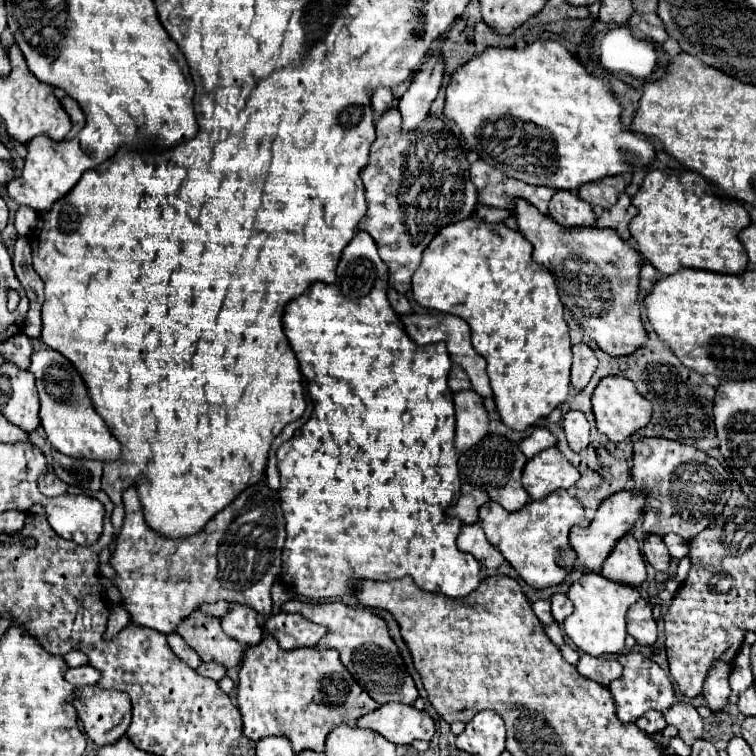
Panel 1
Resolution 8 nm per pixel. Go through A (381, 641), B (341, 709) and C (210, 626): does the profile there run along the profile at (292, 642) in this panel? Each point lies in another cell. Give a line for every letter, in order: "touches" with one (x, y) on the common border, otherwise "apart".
A: touches (312, 621)
B: touches (287, 649)
C: apart

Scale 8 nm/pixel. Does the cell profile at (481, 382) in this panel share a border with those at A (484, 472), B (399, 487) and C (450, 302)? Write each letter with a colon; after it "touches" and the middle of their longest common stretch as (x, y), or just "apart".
A: apart
B: touches (417, 342)
C: touches (472, 345)

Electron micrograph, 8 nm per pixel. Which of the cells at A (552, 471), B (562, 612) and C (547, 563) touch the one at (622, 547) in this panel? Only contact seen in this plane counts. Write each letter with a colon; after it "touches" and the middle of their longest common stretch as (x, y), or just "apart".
A: apart
B: apart
C: apart

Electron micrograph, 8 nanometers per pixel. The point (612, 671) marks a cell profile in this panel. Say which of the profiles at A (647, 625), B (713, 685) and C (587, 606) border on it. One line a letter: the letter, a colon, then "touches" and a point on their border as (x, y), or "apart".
A: apart
B: apart
C: touches (590, 654)

